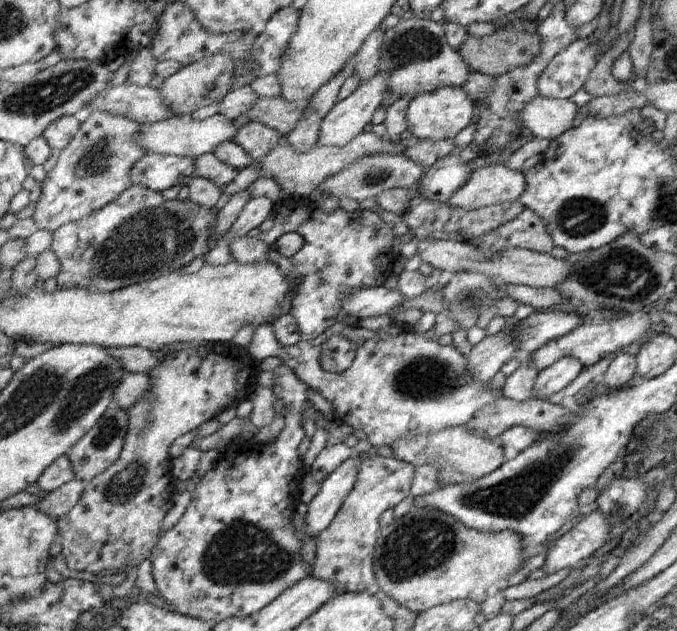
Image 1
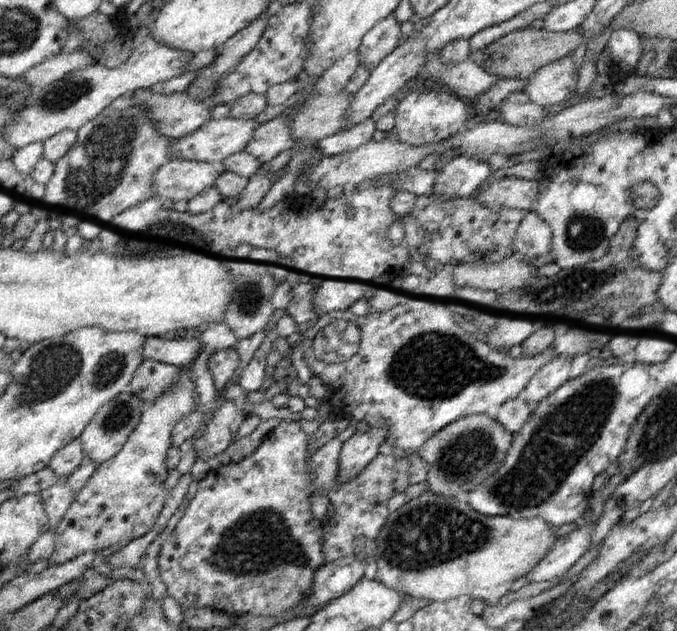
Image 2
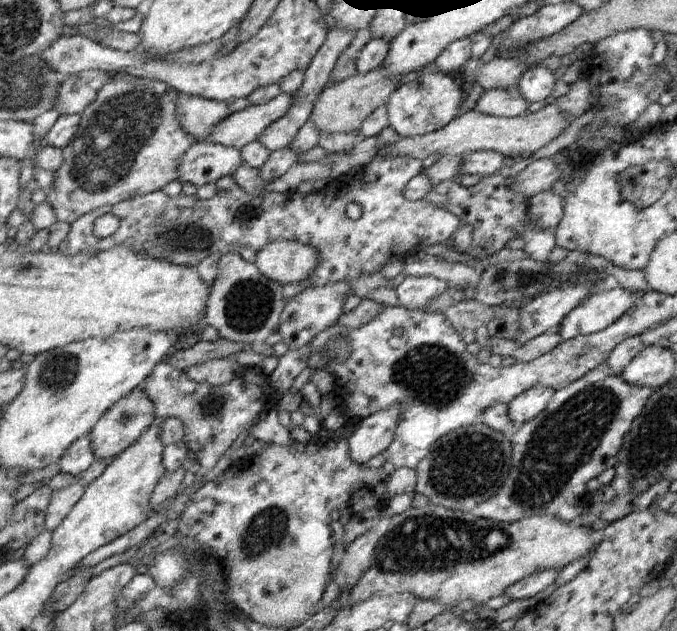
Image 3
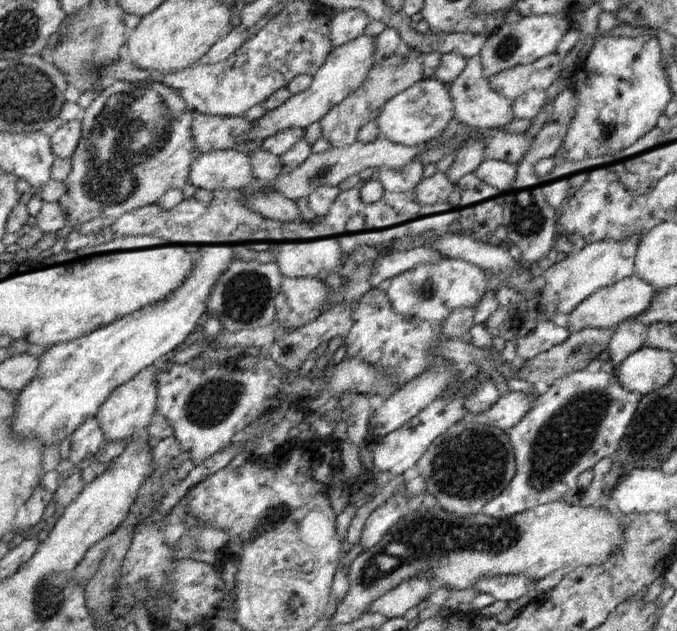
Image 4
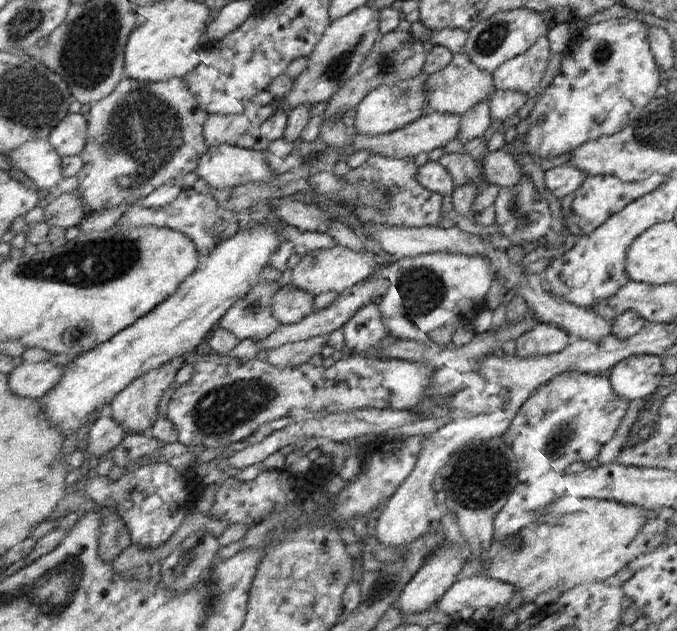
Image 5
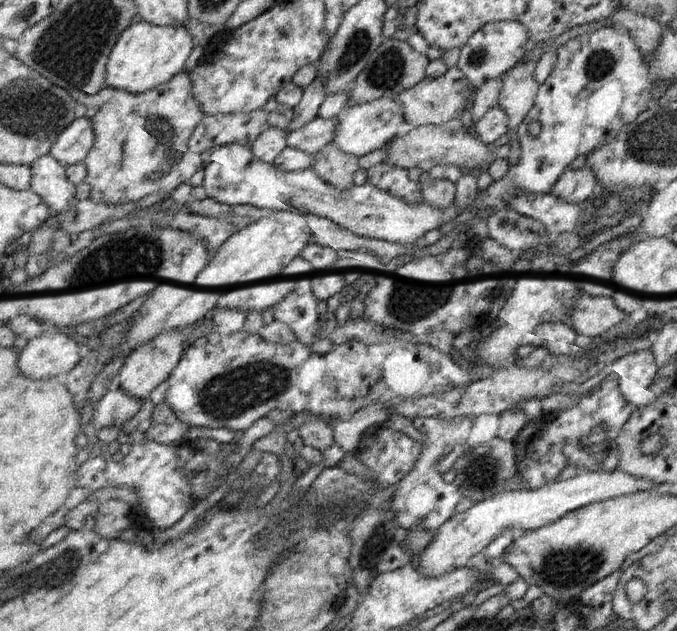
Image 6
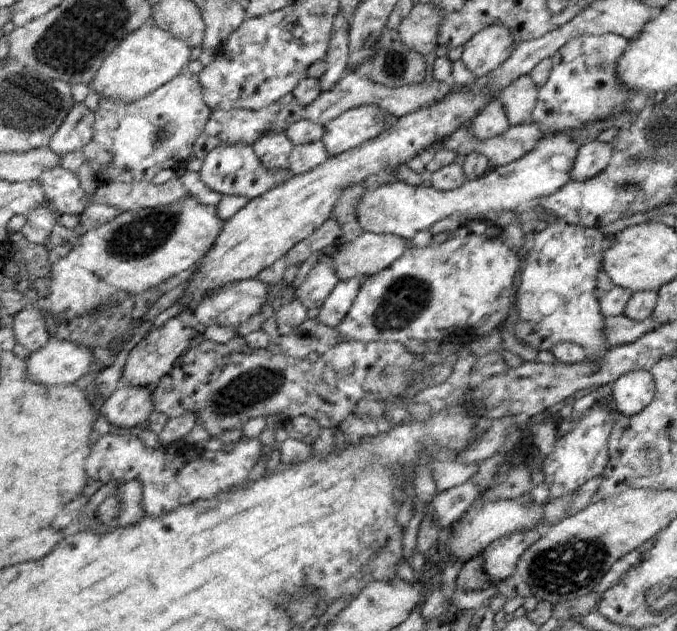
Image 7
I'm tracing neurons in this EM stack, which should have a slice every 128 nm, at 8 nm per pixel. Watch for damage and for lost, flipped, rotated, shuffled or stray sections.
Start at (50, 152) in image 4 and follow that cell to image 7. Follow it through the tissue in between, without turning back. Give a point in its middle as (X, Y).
(62, 187)

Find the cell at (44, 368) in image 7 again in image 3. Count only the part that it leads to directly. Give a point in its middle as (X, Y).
(4, 389)

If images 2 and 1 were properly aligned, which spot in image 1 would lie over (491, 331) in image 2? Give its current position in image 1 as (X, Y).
(487, 346)

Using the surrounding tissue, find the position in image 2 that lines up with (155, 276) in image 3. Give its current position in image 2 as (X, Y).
(158, 263)

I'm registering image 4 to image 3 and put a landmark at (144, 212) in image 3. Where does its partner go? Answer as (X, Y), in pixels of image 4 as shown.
(146, 221)

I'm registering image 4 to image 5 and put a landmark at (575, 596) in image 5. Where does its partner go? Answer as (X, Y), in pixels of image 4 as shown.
(569, 589)

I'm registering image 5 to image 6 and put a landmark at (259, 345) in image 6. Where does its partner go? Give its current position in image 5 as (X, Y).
(258, 358)

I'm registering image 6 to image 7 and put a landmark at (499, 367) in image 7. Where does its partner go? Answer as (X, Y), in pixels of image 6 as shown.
(505, 361)

